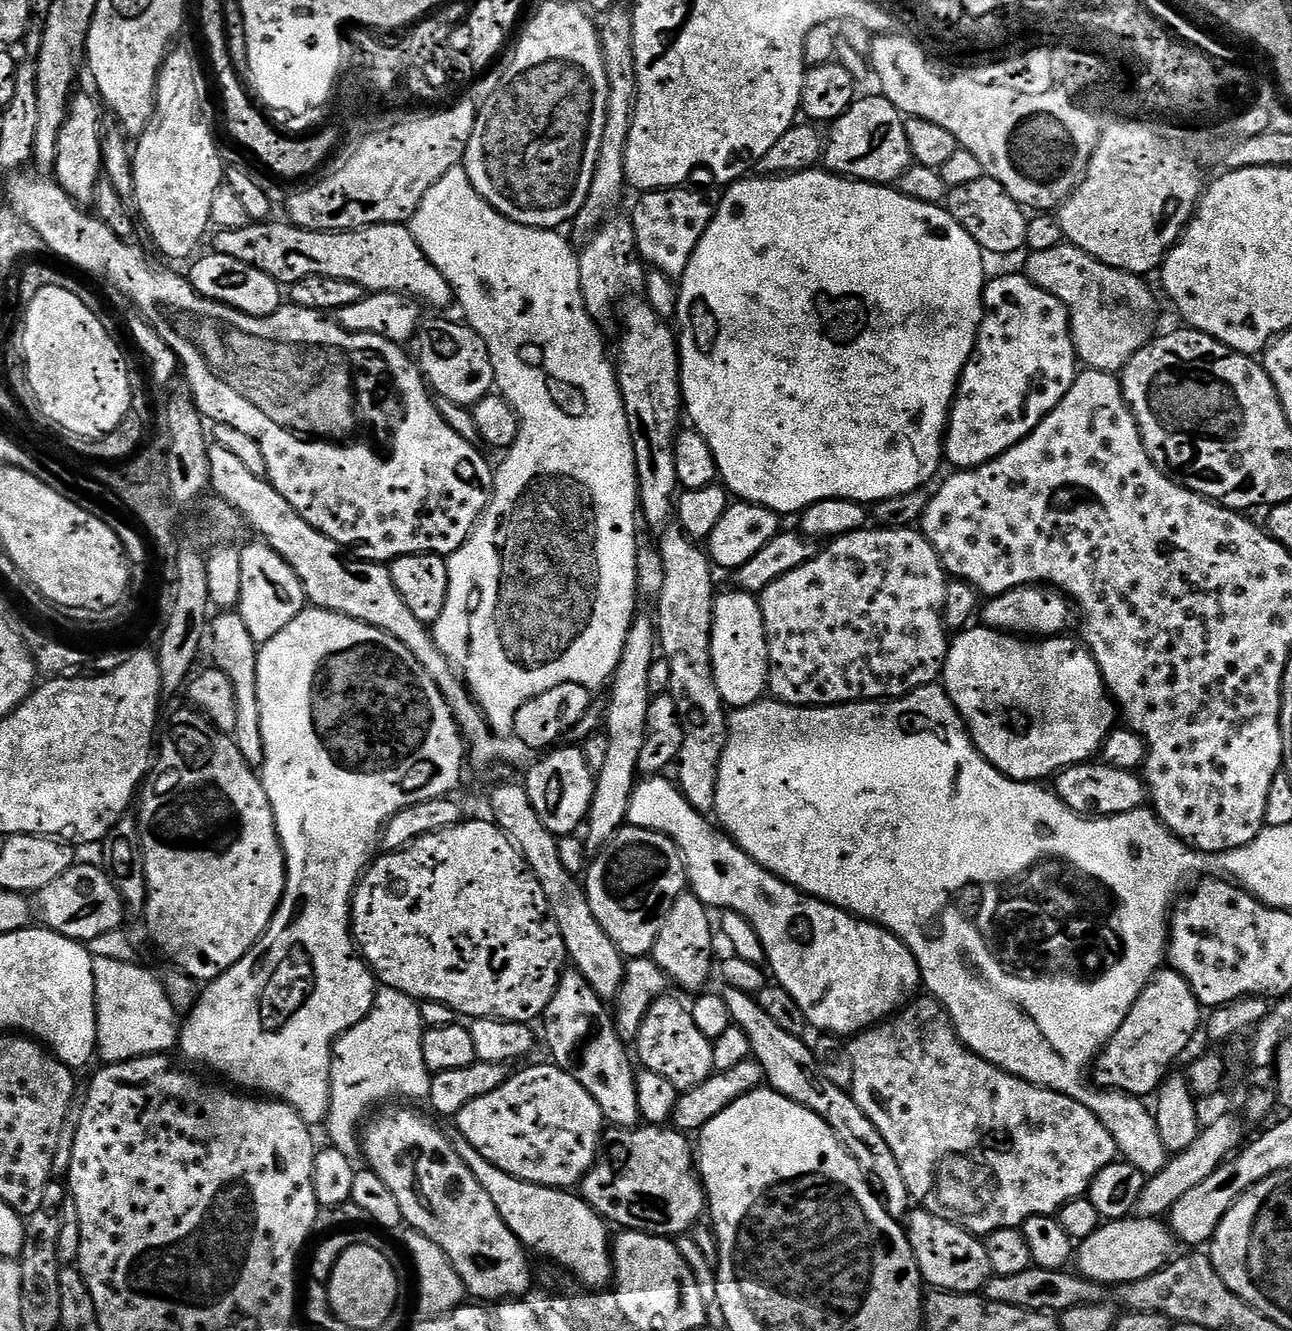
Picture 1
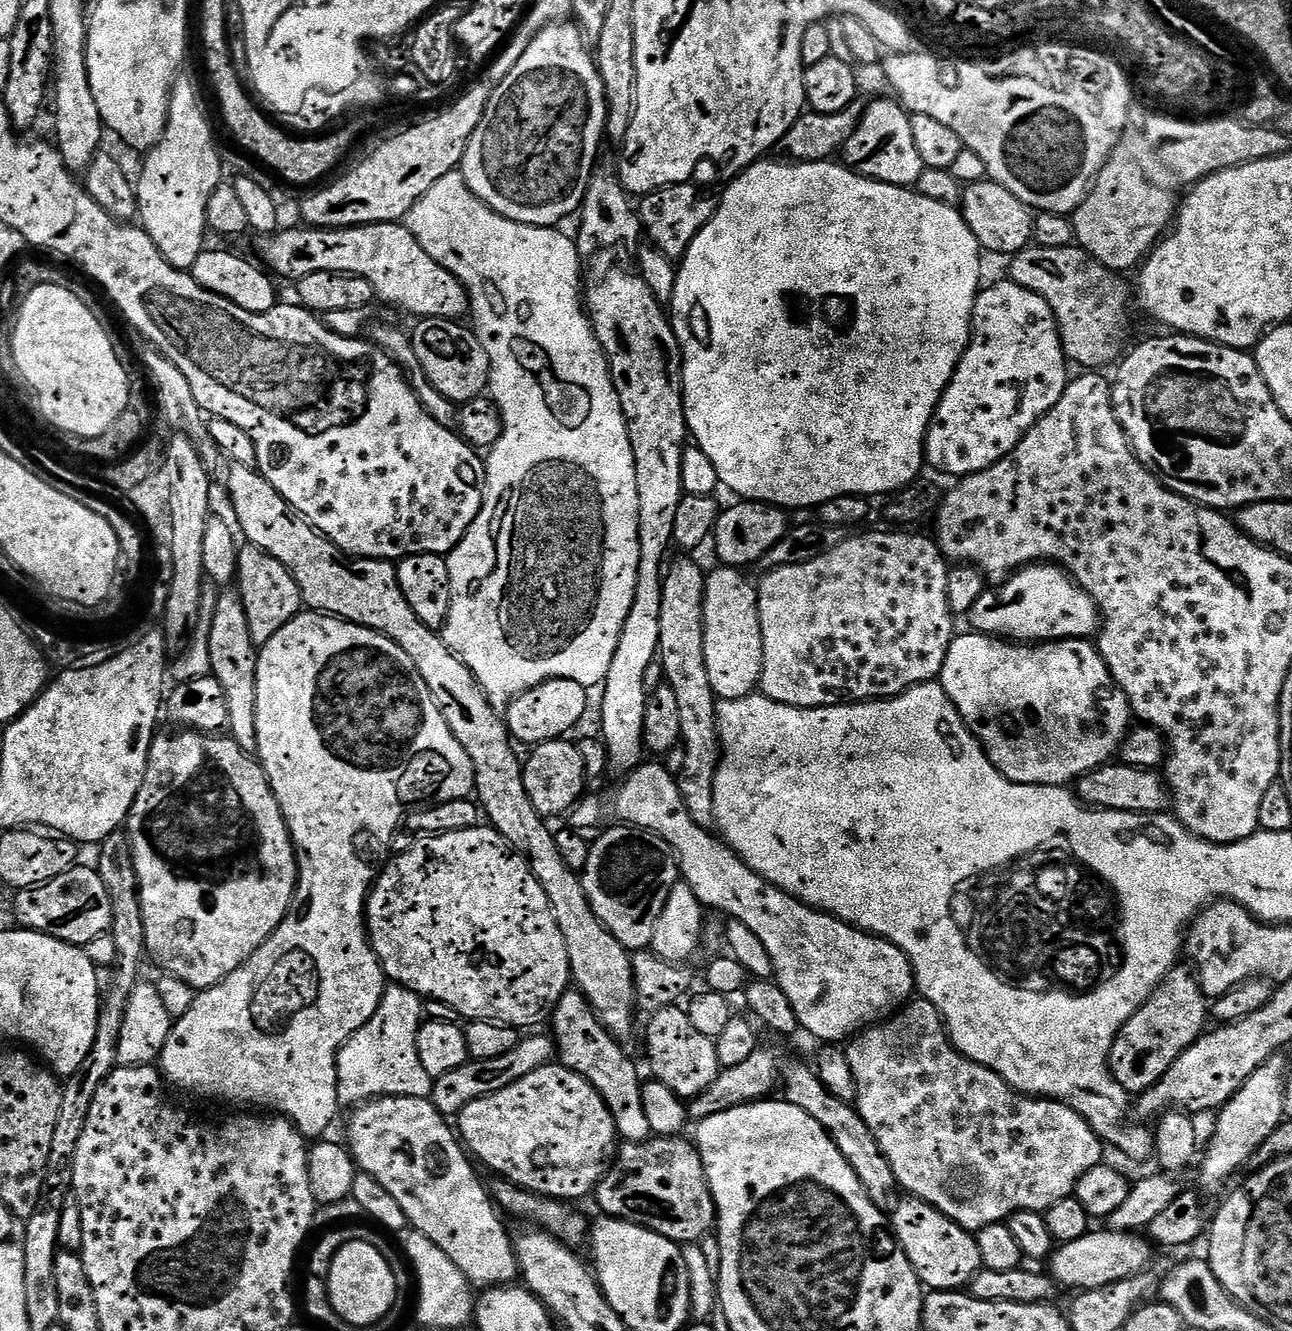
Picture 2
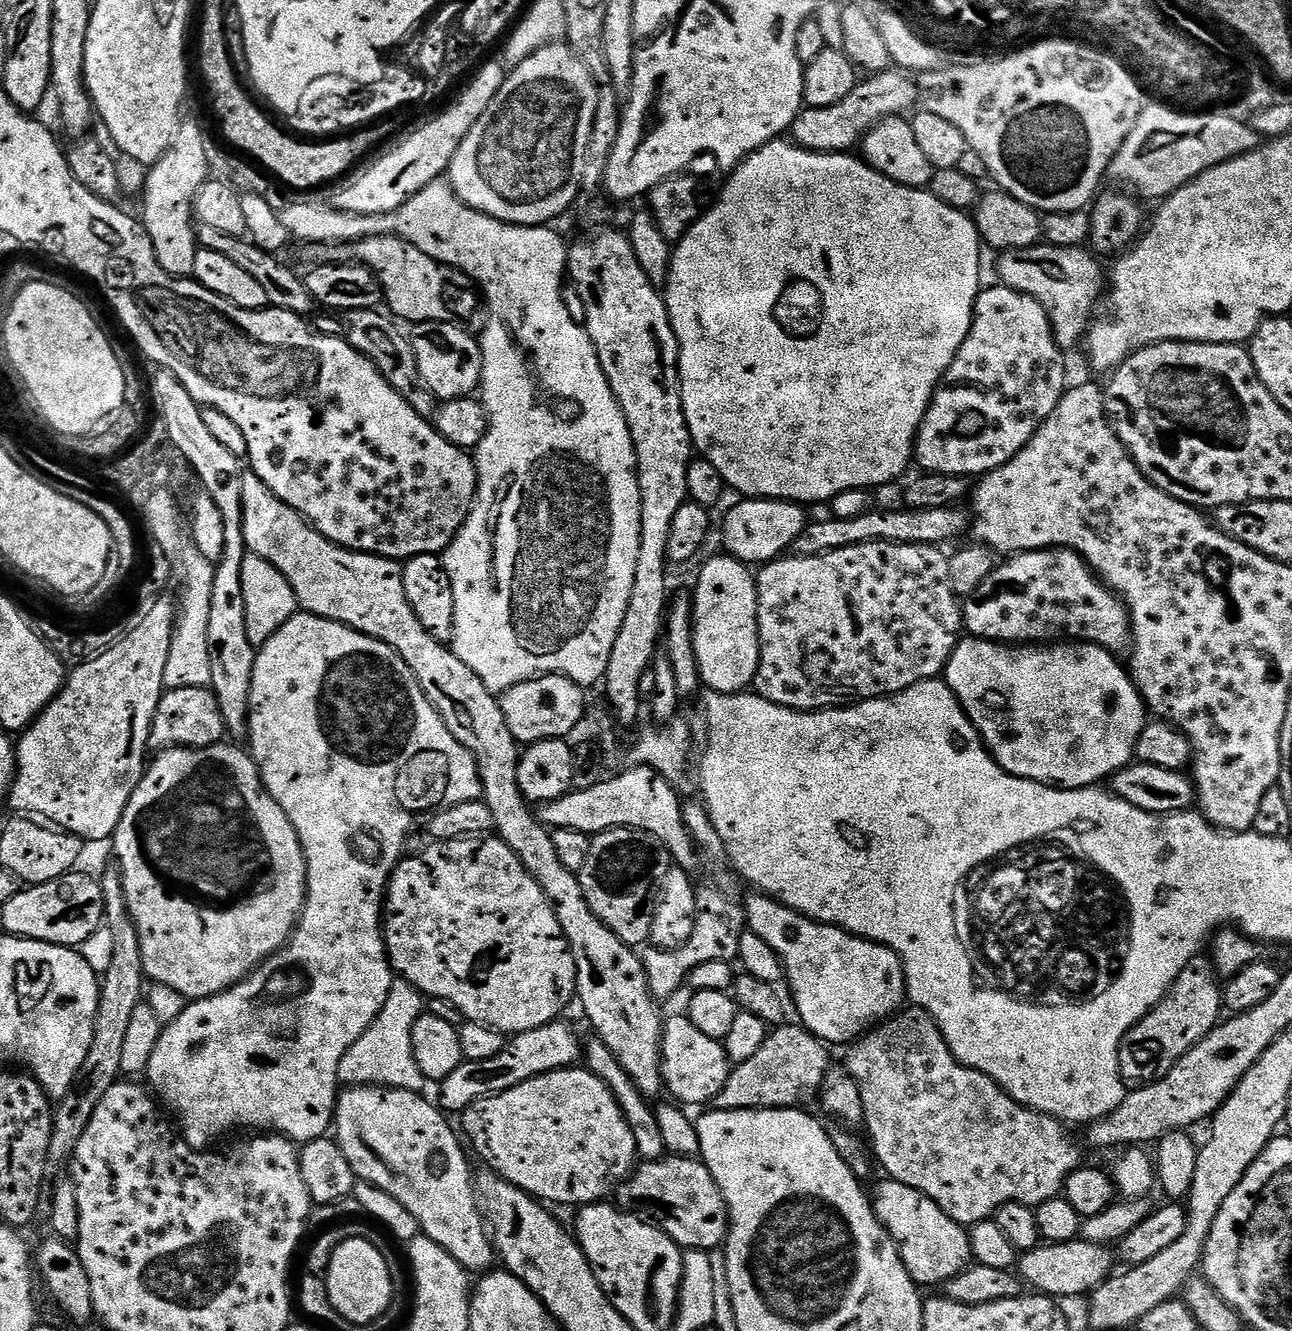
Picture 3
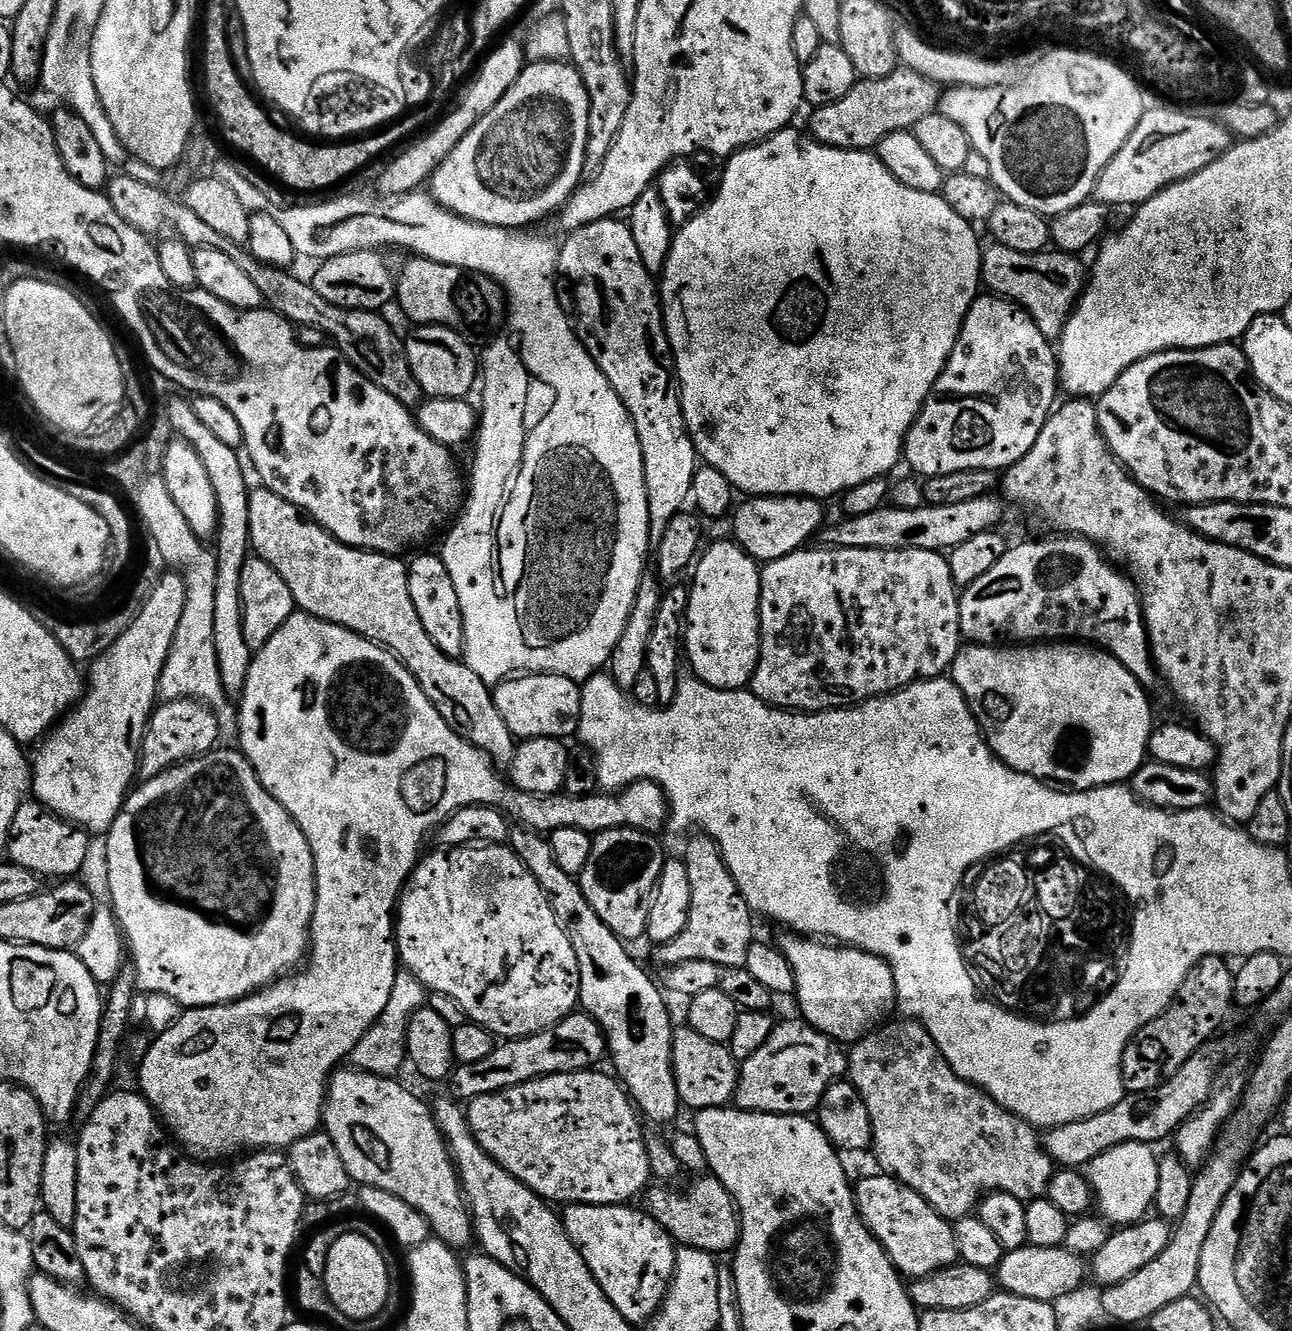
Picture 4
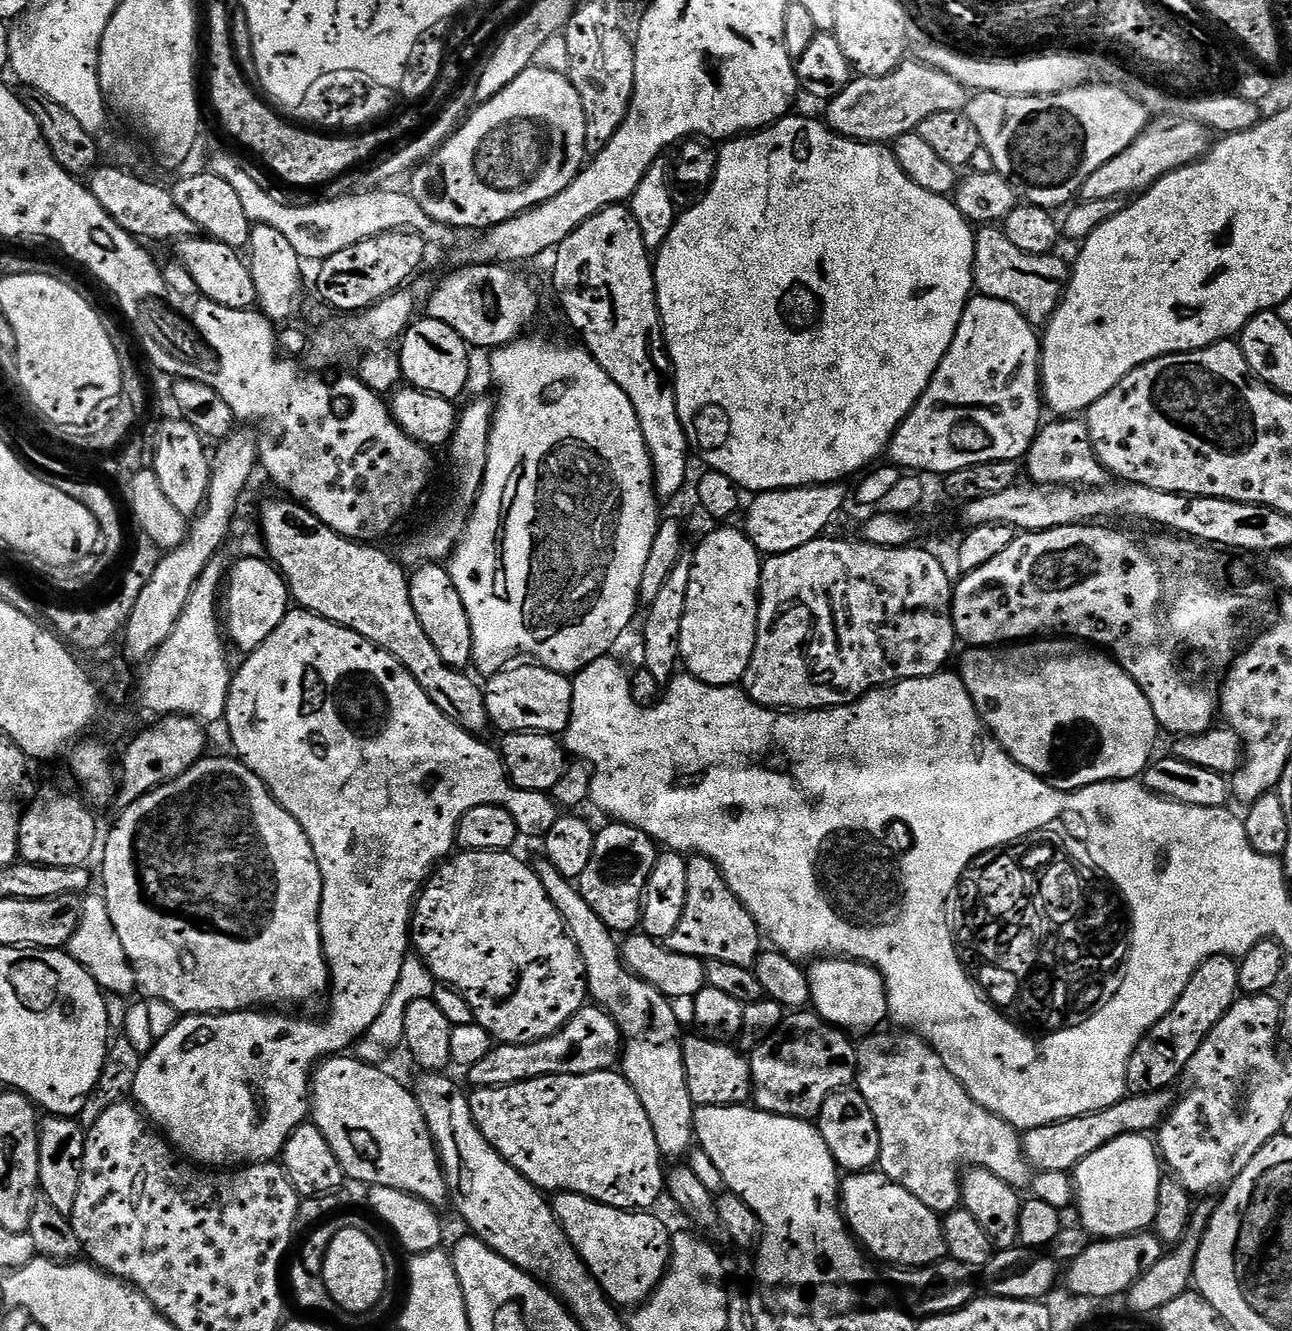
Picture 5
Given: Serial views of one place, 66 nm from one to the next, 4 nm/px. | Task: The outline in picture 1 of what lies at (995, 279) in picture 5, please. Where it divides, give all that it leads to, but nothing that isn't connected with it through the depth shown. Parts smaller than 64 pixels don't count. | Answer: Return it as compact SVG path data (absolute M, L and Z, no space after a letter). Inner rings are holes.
M1067 242L1054 246L1054 250L1038 250L1027 258L1028 279L1042 290L1054 294L1054 298L1058 298L1067 310L1076 359L1085 369L1094 372L1123 373L1130 358L1134 358L1134 354L1138 354L1138 350L1142 350L1154 338L1152 327L1156 324L1156 304L1152 301L1147 279L1135 276L1132 272L1123 272L1106 266L1098 262L1098 258L1086 254L1086 250L1078 250Z

